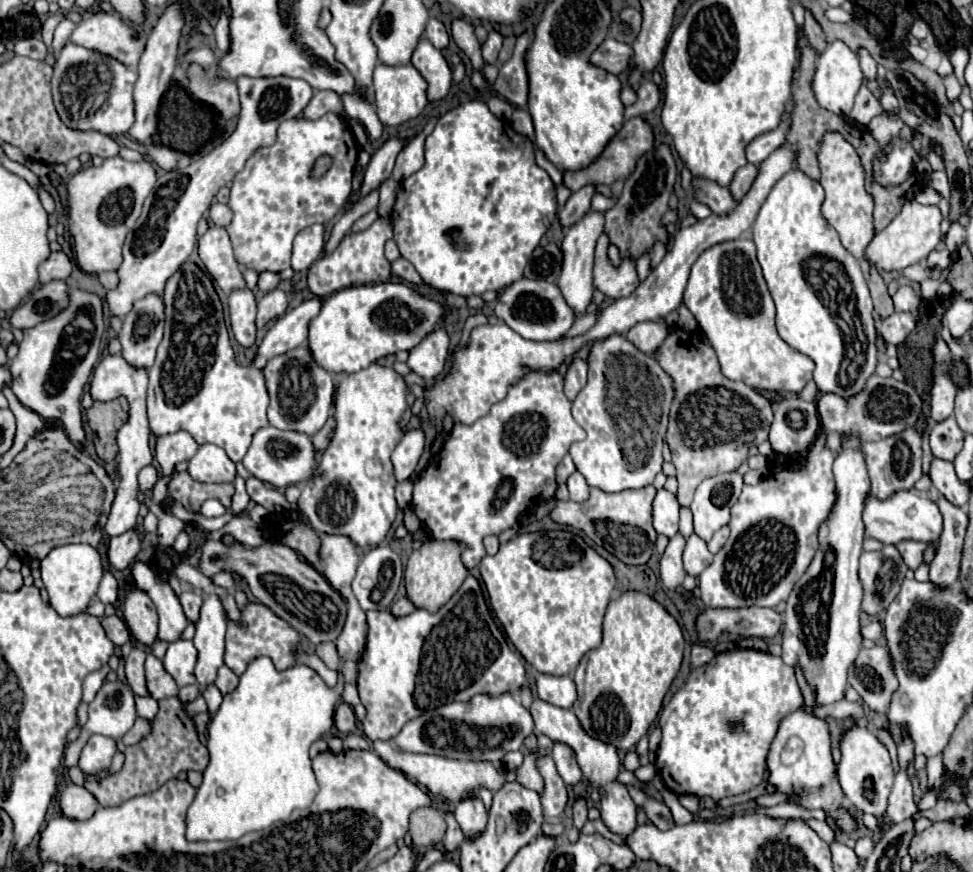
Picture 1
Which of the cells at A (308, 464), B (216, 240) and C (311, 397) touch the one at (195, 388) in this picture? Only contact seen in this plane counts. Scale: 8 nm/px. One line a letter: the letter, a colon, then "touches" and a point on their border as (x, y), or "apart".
A: touches (250, 441)
B: touches (210, 276)
C: touches (267, 394)

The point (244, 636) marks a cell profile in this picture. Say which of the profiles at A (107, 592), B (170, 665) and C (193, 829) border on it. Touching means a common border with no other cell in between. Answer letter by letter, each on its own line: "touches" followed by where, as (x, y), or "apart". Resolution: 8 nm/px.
A: apart
B: apart
C: touches (271, 660)

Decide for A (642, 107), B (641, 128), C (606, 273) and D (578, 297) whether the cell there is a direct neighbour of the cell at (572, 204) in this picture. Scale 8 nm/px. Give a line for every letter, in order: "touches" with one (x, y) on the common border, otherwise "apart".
A: apart
B: touches (583, 186)
C: apart
D: touches (577, 221)

